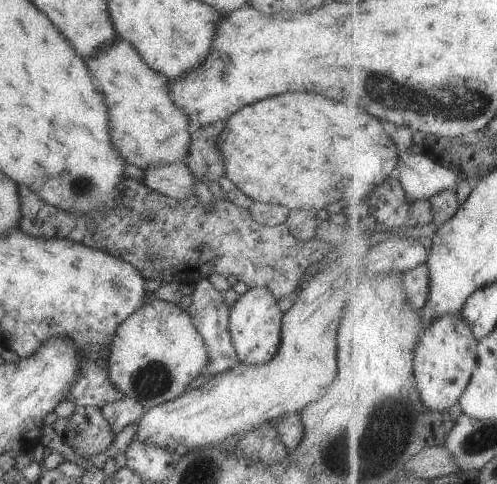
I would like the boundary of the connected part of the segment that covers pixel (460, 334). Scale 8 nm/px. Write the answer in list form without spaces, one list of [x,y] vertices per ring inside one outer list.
[[[462,313],[444,316],[425,330],[416,354],[415,374],[422,402],[430,410],[445,413],[461,403],[478,367],[479,344],[472,326],[462,318]]]

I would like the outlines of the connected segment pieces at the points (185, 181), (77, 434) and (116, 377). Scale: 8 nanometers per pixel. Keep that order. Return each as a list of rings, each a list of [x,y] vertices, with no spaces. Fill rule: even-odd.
[[[184,161],[158,163],[143,170],[142,182],[163,195],[185,199],[194,195],[194,184],[198,182]]]
[[[76,407],[68,419],[69,425],[62,437],[75,452],[90,457],[112,446],[115,432],[99,408]]]
[[[155,299],[144,303],[118,326],[111,340],[107,373],[112,386],[124,397],[139,402],[145,410],[178,398],[189,382],[201,374],[208,360],[208,351],[189,314],[171,301]]]

